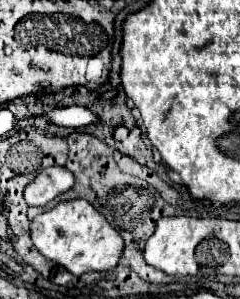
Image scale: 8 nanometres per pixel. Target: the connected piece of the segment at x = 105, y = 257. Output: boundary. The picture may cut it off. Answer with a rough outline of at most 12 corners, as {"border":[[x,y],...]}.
{"border":[[87,200],[33,218],[31,240],[75,276],[113,270],[119,232]]}

